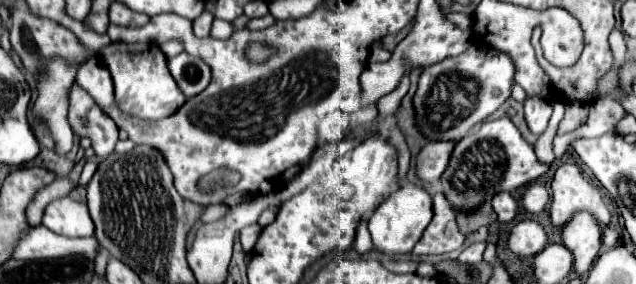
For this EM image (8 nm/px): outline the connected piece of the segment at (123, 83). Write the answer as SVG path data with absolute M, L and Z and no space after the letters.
M112 43L104 53L100 53L102 61L108 65L114 91L116 91L116 105L134 117L140 119L164 119L176 113L184 103L186 97L180 93L176 81L168 73L164 53L152 43Z

